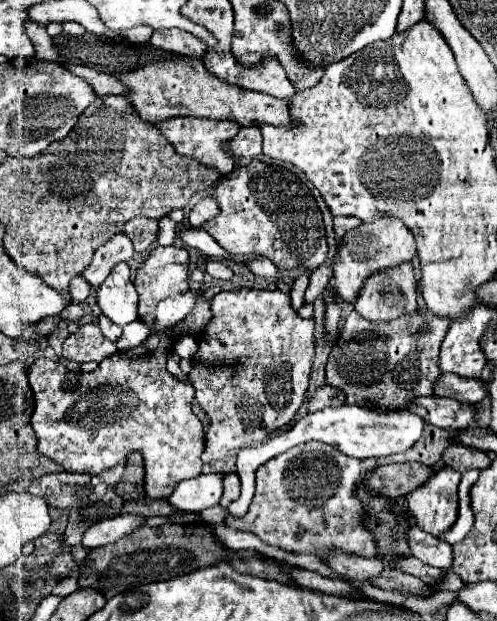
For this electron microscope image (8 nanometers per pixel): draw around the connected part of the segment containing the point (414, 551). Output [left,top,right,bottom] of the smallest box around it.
[409,519,453,569]

